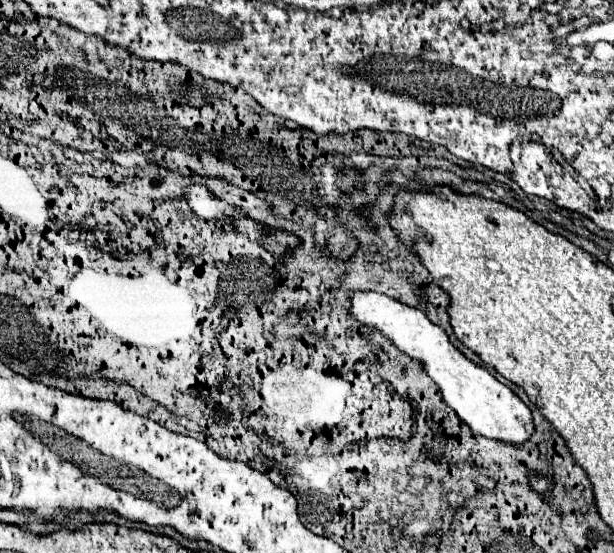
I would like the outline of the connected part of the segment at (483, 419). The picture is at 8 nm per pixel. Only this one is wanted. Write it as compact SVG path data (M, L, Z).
M355 292L351 316L359 322L381 330L399 350L419 360L433 382L439 386L443 400L475 432L505 444L525 444L533 432L531 408L505 384L495 380L485 368L467 360L447 338L445 330L435 326L419 308L405 306L379 292Z

